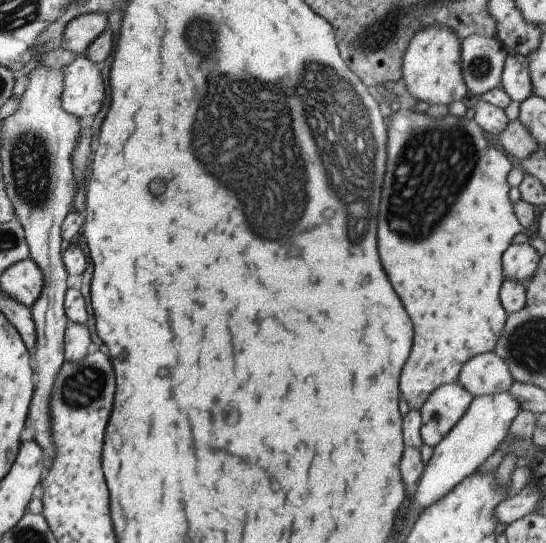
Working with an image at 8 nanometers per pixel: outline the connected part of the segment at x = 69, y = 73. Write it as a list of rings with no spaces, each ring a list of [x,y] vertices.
[[[76,55],[61,70],[61,108],[79,118],[95,116],[105,100],[105,84],[95,64]]]

